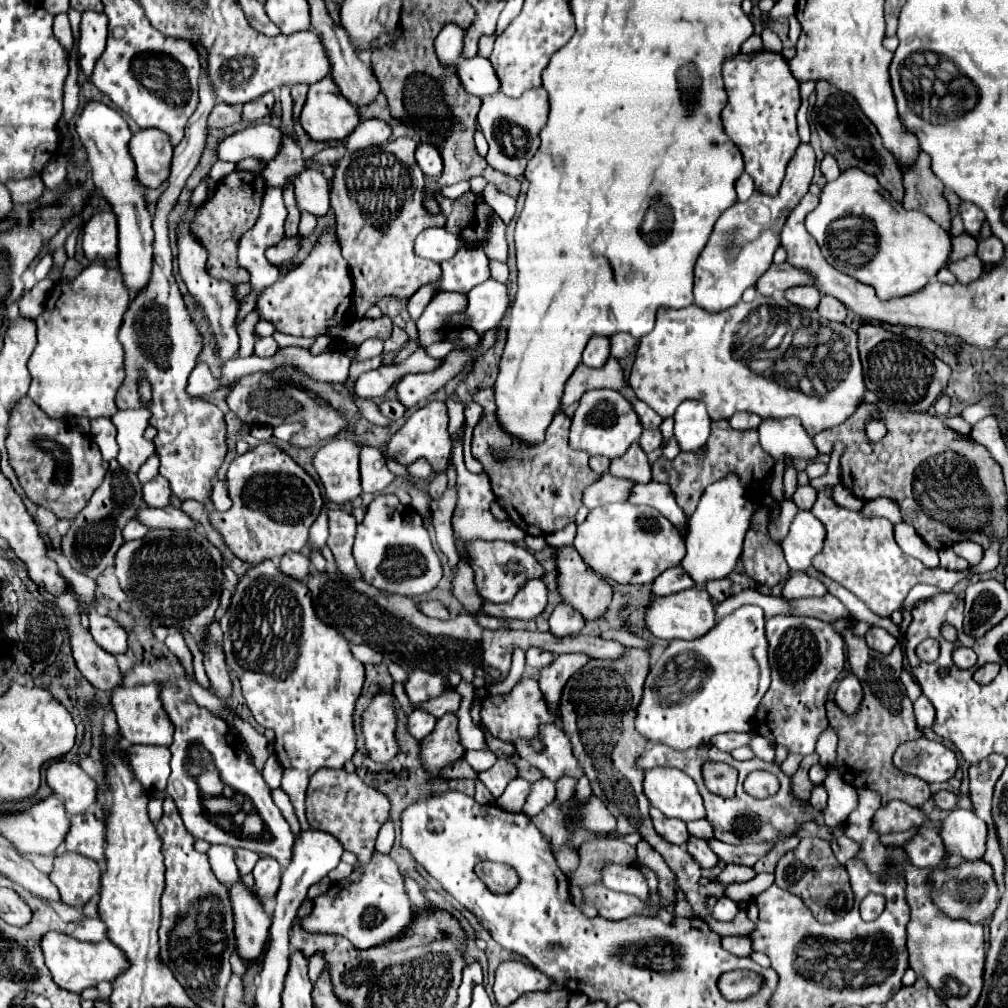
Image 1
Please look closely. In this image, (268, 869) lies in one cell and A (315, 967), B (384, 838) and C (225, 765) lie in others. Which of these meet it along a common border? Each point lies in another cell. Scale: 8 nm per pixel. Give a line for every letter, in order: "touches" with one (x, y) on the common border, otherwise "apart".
A: apart
B: apart
C: touches (275, 859)

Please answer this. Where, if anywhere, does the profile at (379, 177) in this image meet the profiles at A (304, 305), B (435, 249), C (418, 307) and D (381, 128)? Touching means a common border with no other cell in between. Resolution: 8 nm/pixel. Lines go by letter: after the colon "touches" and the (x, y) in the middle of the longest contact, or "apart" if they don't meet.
A: touches (352, 281)
B: touches (414, 245)
C: touches (423, 286)
D: touches (368, 147)

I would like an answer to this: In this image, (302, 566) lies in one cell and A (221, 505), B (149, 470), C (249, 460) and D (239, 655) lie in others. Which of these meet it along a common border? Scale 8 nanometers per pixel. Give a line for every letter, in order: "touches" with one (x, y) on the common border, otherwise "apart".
A: apart
B: apart
C: touches (290, 551)
D: touches (288, 574)

